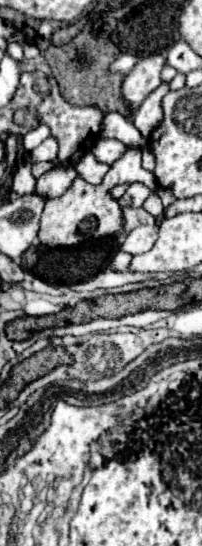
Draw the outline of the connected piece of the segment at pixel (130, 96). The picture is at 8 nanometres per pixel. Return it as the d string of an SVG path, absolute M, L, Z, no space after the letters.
M150 54L142 58L124 78L122 94L128 102L128 106L136 112L138 106L144 102L144 98L158 88L160 84L160 70L166 64L164 54Z

